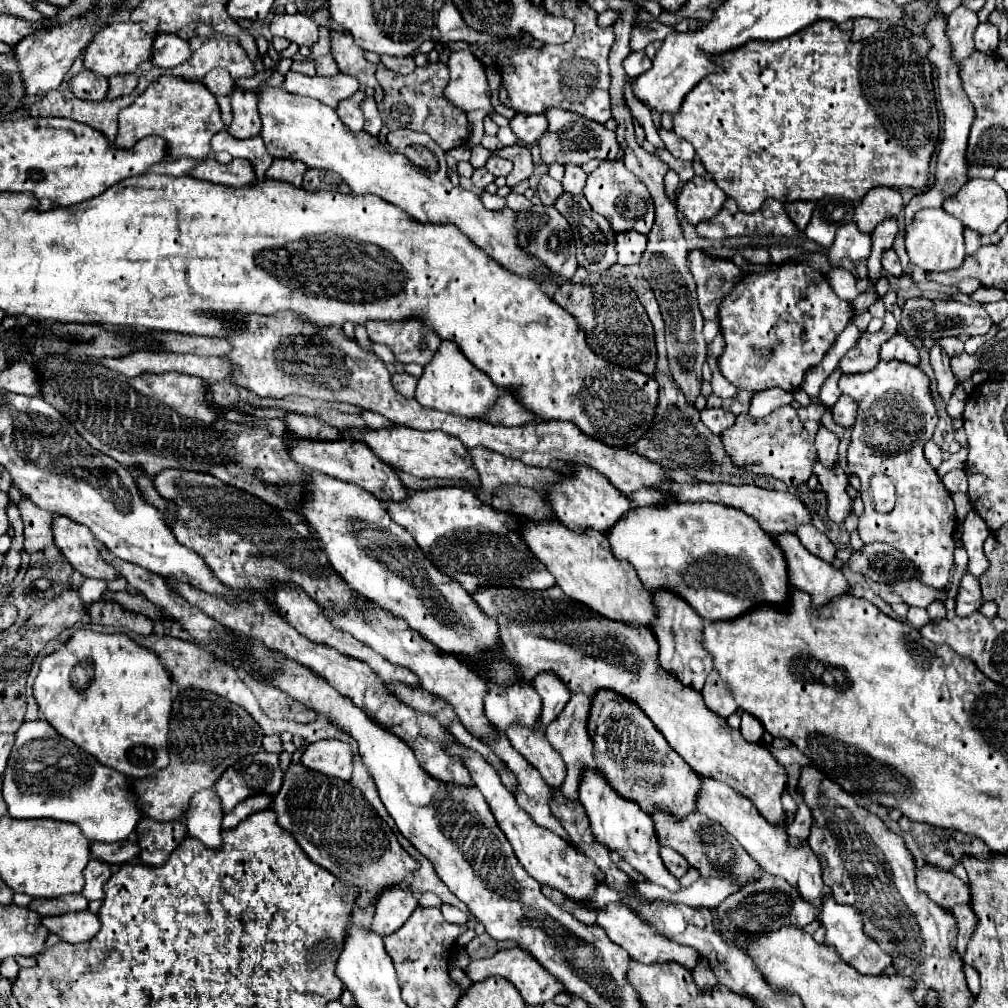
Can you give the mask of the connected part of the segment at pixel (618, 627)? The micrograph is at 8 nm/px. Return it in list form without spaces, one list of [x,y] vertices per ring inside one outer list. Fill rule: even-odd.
[[[553,586],[549,590],[523,590],[523,588],[481,588],[473,594],[479,608],[495,618],[499,622],[499,634],[501,634],[501,648],[491,652],[481,652],[479,660],[491,662],[497,656],[509,658],[513,664],[519,666],[519,672],[525,682],[531,682],[539,672],[555,672],[565,686],[575,692],[585,692],[587,696],[595,696],[599,690],[611,690],[627,700],[633,700],[647,718],[655,724],[655,728],[663,734],[667,744],[699,774],[705,778],[713,778],[719,782],[729,784],[743,796],[747,796],[759,814],[769,824],[785,824],[787,814],[781,806],[781,794],[787,788],[787,770],[781,766],[773,754],[759,742],[747,742],[739,730],[733,730],[721,716],[715,712],[709,712],[709,708],[703,702],[701,692],[693,692],[693,688],[685,688],[675,676],[669,676],[657,660],[657,640],[649,628],[631,628],[623,622],[615,622],[609,618],[603,618],[601,614],[581,606],[579,602],[573,602],[567,598],[559,586]]]

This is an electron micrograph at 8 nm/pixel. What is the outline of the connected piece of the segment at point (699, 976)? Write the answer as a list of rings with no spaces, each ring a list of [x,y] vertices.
[[[707,958],[699,960],[697,968],[693,970],[693,976],[695,976],[695,982],[699,984],[699,988],[713,988],[713,984],[717,984],[717,978],[715,978]]]

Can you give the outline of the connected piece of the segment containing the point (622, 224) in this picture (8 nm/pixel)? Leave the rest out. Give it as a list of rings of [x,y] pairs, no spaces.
[[[603,160],[597,170],[593,170],[587,176],[587,184],[583,188],[583,196],[589,200],[593,210],[597,214],[603,214],[615,232],[627,232],[635,230],[641,234],[649,234],[651,226],[655,222],[655,208],[653,198],[649,196],[649,190],[637,176],[633,176],[621,160]]]

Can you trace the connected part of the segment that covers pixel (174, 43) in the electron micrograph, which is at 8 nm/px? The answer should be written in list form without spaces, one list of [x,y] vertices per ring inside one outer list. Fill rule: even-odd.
[[[157,34],[153,42],[153,56],[151,64],[159,68],[175,68],[189,60],[191,48],[187,40],[181,40],[179,36],[169,36],[169,34]]]

